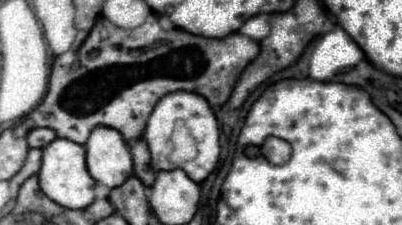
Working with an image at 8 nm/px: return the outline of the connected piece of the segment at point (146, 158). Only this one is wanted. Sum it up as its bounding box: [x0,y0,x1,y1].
[128,139,156,187]

